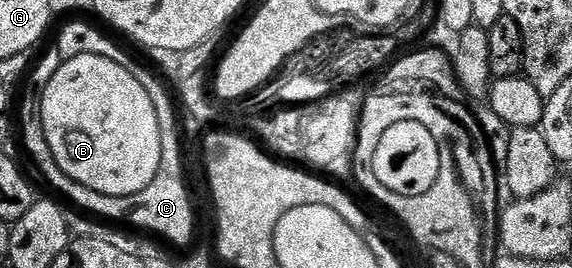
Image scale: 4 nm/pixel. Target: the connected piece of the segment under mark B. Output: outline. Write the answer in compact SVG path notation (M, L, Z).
M97 55L63 61L43 88L39 120L43 122L43 136L47 138L57 165L70 179L91 191L108 195L114 201L141 193L157 177L163 152L161 129L149 93L145 93L141 81L137 81L128 68L113 65L113 61Z

